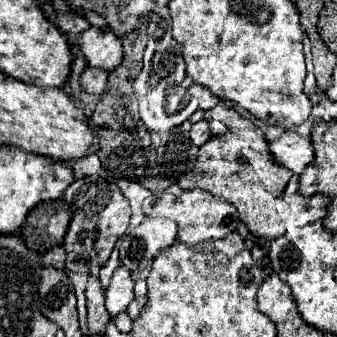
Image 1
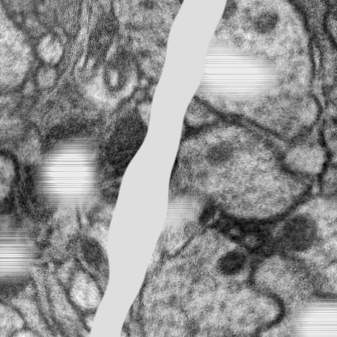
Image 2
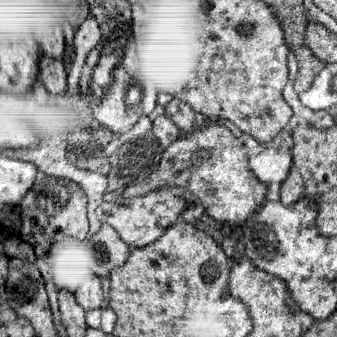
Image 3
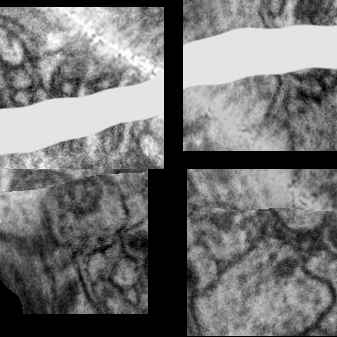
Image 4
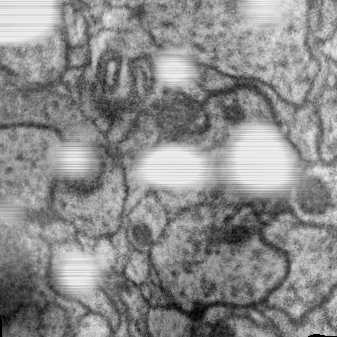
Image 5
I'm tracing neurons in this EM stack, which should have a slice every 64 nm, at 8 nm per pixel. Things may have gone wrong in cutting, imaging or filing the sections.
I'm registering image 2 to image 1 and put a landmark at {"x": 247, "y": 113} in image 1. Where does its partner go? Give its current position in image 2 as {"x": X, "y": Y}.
{"x": 252, "y": 124}

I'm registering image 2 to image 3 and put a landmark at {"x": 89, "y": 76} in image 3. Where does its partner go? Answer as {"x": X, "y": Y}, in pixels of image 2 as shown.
{"x": 77, "y": 74}

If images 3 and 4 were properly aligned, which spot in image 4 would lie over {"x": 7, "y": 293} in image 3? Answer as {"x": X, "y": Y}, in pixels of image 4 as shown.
{"x": 52, "y": 308}

